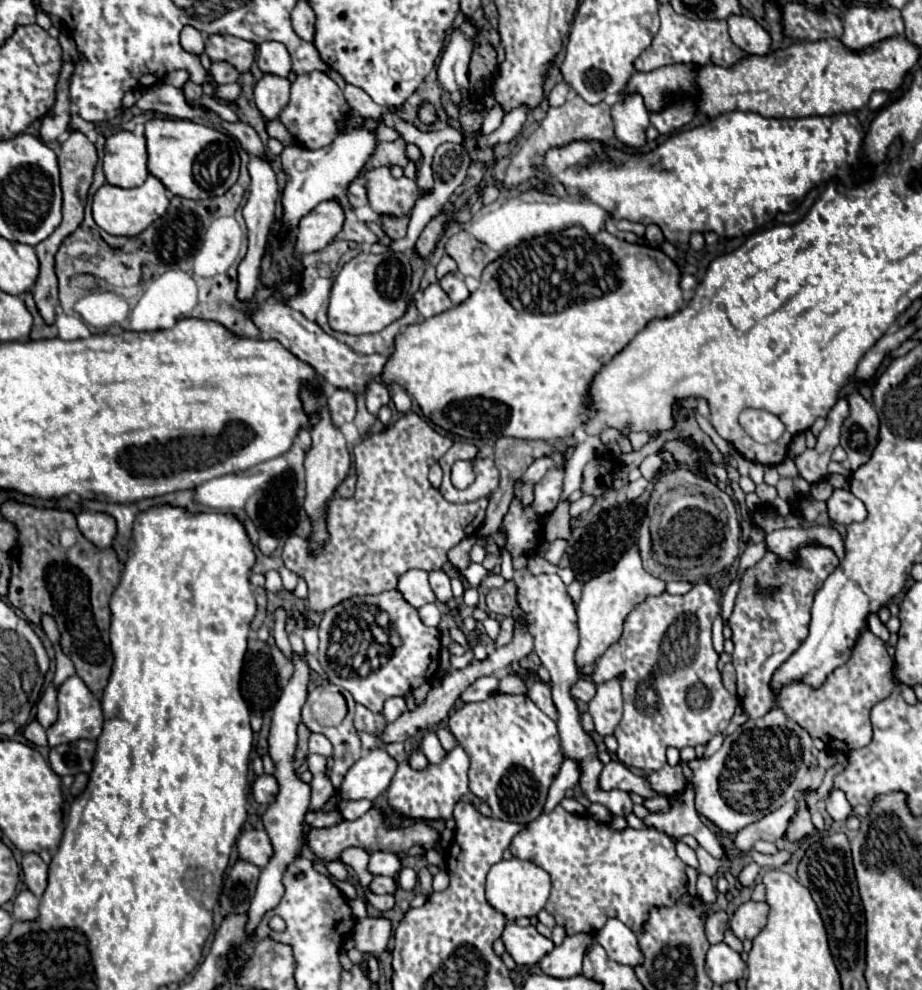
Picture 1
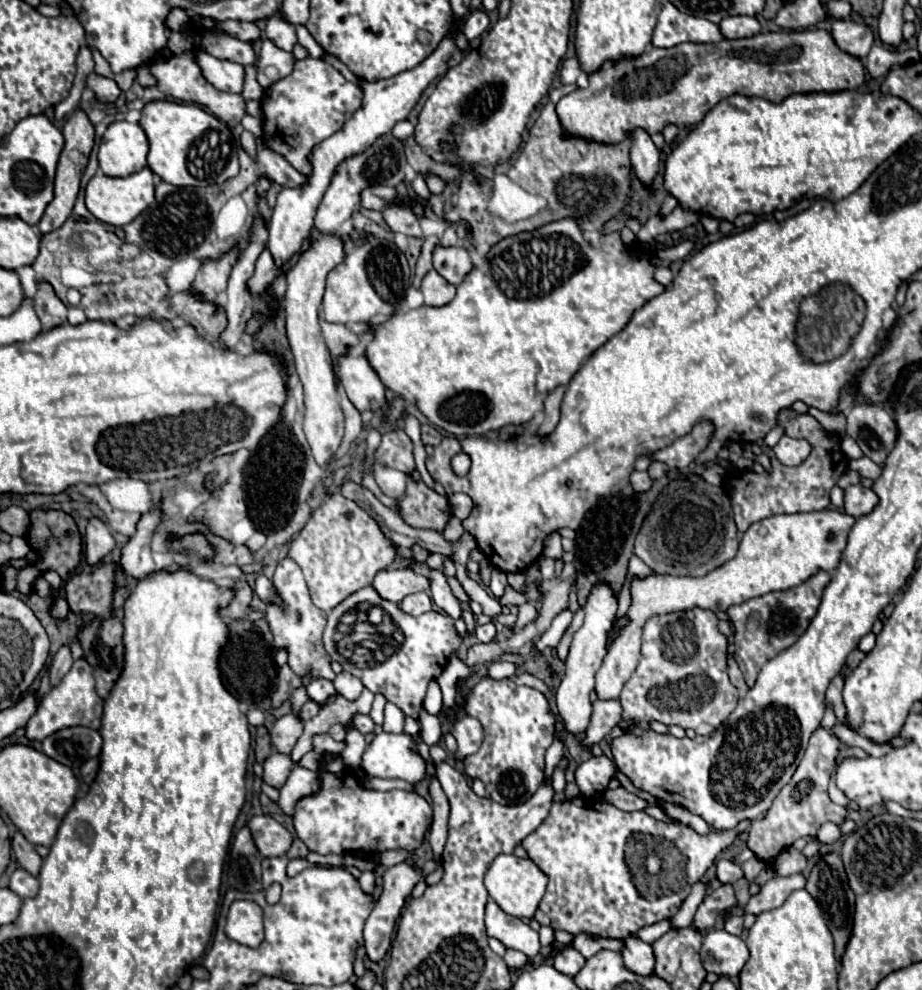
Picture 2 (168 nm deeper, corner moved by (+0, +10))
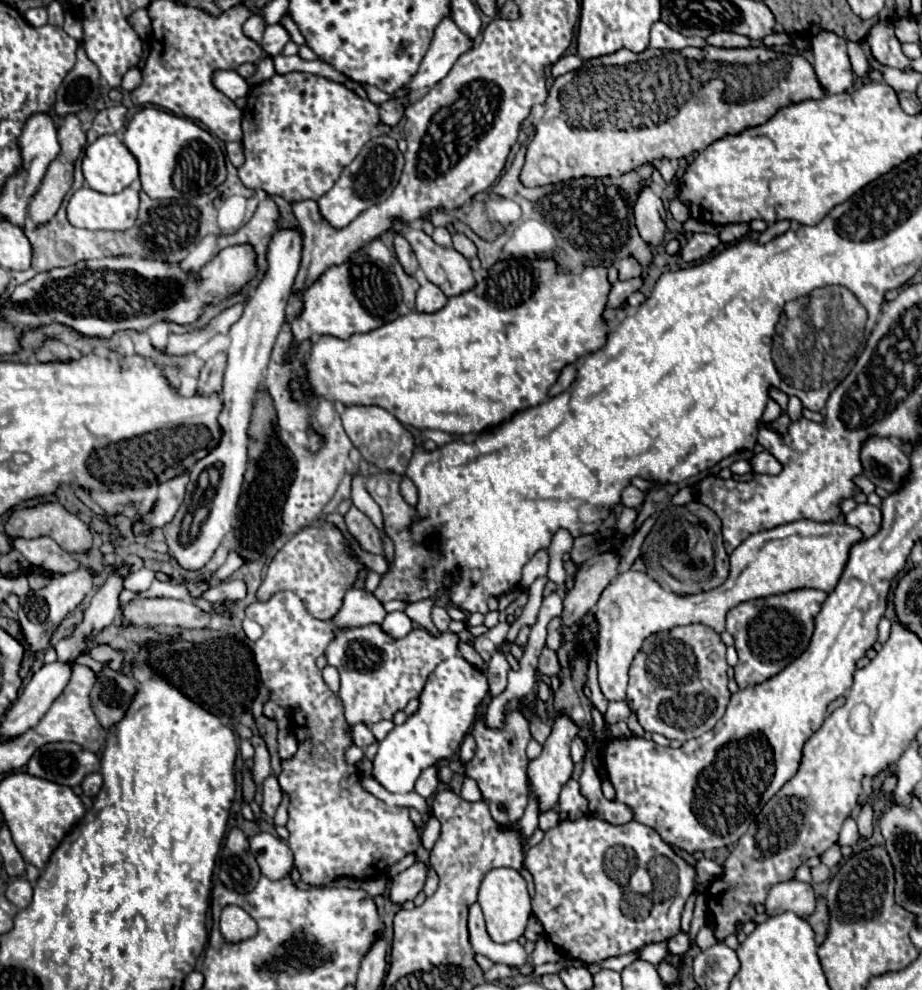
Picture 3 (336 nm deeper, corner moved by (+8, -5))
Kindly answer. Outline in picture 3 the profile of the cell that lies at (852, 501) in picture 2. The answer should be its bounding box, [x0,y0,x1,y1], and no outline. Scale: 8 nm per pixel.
[845,504,883,538]

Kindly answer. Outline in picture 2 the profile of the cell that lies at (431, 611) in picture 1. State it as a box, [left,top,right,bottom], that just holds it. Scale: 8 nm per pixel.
[401,593,433,615]

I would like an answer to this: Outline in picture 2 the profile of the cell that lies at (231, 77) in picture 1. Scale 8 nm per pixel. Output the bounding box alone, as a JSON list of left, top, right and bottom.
[201,35,255,65]

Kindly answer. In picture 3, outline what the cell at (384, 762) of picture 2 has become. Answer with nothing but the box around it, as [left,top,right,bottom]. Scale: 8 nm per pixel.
[373,656,487,792]

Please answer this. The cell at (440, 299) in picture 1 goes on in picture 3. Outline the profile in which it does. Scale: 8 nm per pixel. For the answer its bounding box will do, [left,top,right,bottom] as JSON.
[415,270,447,312]

